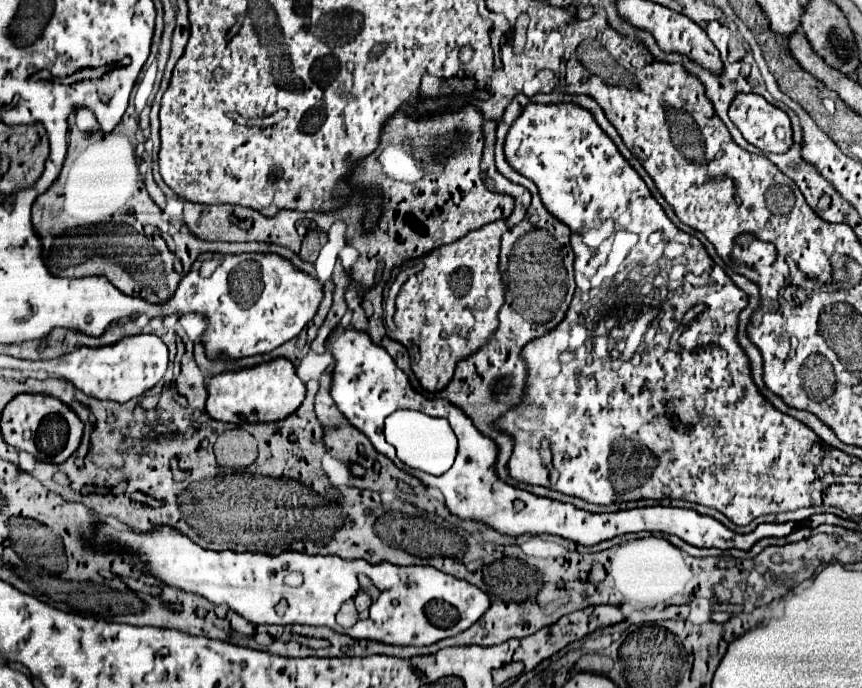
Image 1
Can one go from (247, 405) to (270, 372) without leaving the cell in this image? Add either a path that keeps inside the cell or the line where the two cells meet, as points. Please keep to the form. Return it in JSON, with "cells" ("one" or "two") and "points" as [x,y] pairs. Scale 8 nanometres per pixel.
{"cells":"one","points":[[259,395]]}

